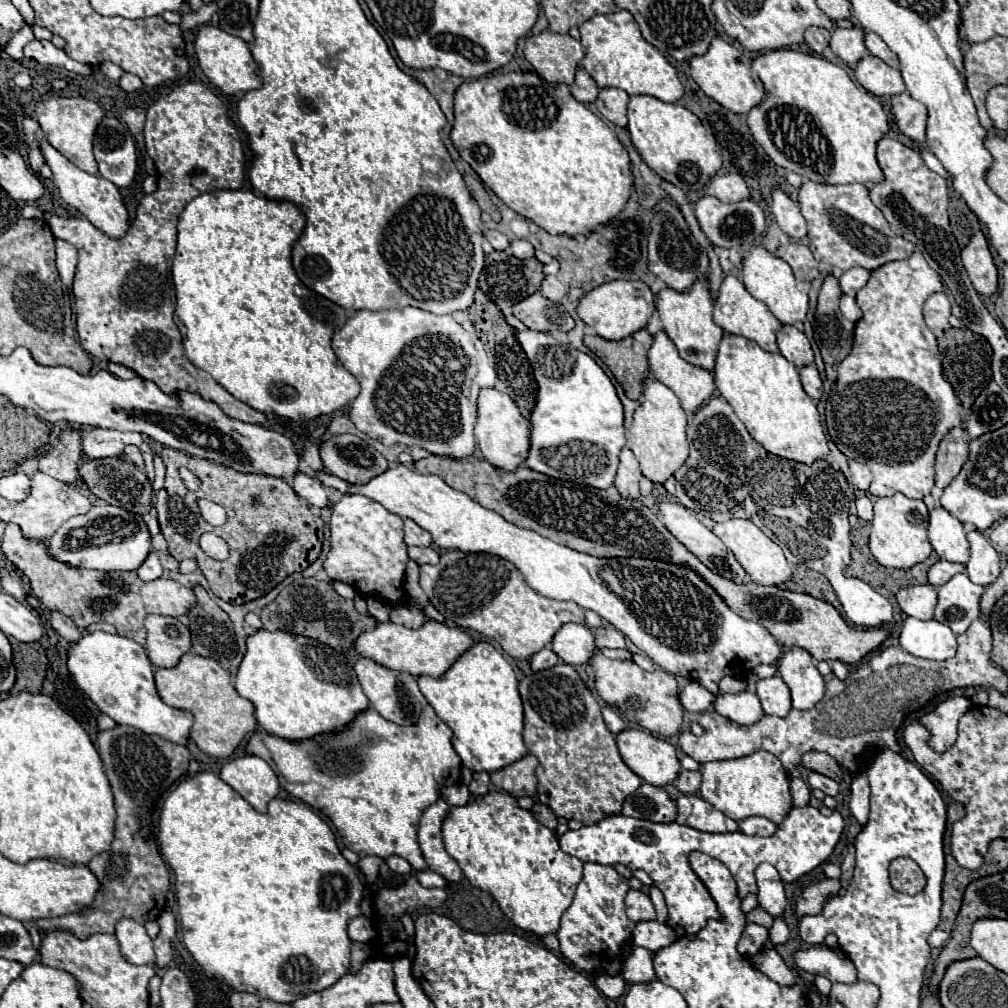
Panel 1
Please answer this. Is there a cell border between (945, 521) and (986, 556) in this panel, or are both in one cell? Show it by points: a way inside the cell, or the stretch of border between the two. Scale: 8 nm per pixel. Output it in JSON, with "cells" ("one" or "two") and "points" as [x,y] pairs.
{"cells":"two","points":[[966,534],[967,540],[970,544],[970,558],[966,565]]}

